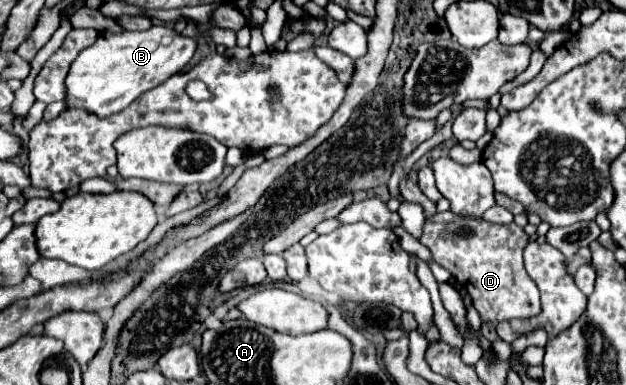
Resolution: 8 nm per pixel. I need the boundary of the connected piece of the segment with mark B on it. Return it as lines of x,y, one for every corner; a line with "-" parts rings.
153,25
147,31
101,33
93,45
83,49
71,63
67,85
67,107
87,109
99,117
107,117
125,109
141,93
161,85
165,79
181,71
193,57
197,43
165,25

